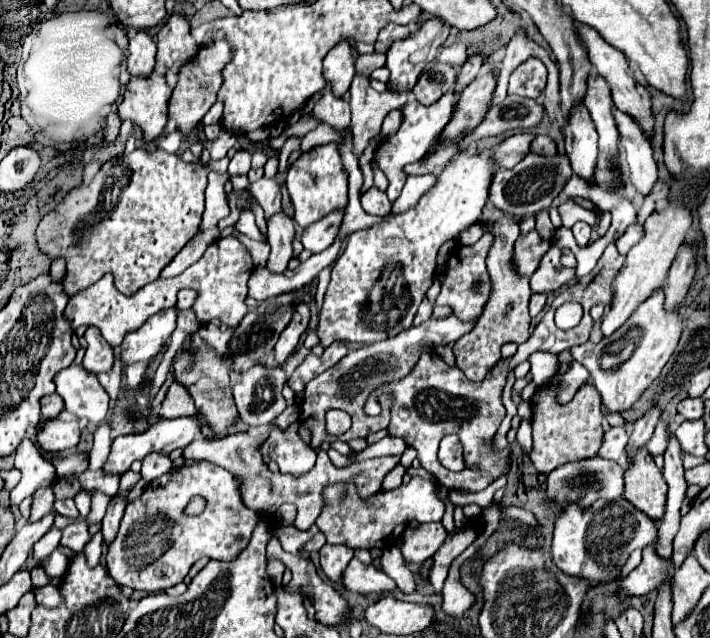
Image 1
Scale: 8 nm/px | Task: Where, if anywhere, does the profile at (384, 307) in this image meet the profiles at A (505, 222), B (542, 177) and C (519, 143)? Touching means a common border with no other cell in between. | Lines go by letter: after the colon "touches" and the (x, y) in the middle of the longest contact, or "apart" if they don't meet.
A: touches (481, 211)
B: touches (490, 184)
C: touches (495, 160)

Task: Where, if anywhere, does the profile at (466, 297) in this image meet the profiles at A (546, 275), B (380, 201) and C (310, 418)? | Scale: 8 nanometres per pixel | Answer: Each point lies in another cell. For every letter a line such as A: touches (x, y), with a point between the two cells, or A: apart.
A: apart
B: apart
C: touches (462, 319)

